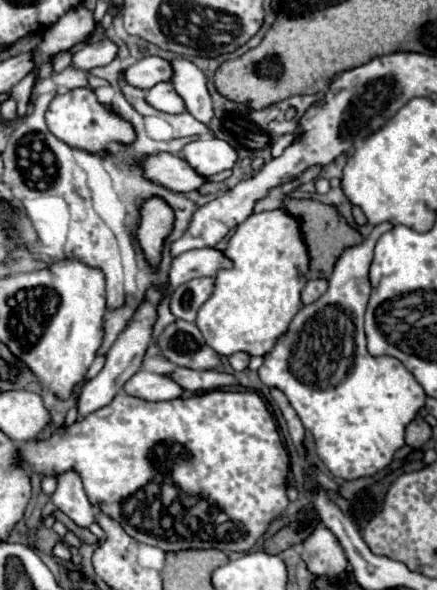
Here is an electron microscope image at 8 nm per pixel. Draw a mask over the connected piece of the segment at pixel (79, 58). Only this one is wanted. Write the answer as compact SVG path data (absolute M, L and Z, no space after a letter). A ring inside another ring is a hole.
M101 40L95 44L87 44L83 50L79 50L73 56L73 66L89 72L91 68L107 66L113 58L117 58L117 54L119 54L119 46L115 42Z

